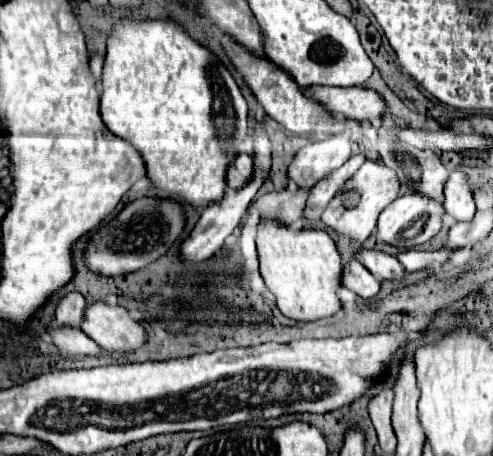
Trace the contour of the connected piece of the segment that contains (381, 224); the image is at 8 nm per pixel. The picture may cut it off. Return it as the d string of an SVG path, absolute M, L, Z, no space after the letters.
M405 194L391 202L379 216L377 222L377 240L383 244L391 244L397 250L413 250L419 244L425 244L441 230L441 218L445 210L437 206L435 202L429 202L427 198L421 198L421 194Z

